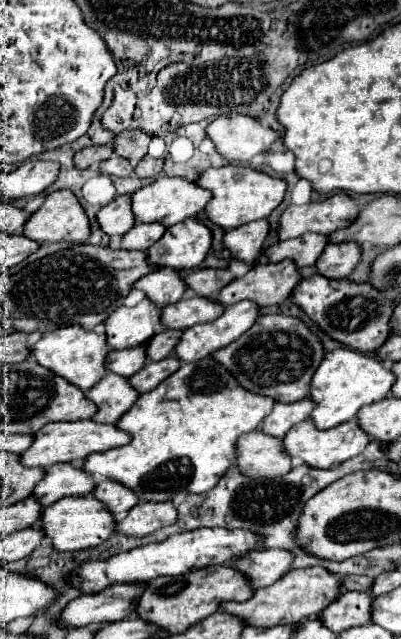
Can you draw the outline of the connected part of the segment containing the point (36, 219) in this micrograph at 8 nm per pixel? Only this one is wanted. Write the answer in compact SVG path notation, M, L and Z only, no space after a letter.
M56 190L26 220L22 234L38 244L74 242L82 244L90 236L86 212L70 190Z

